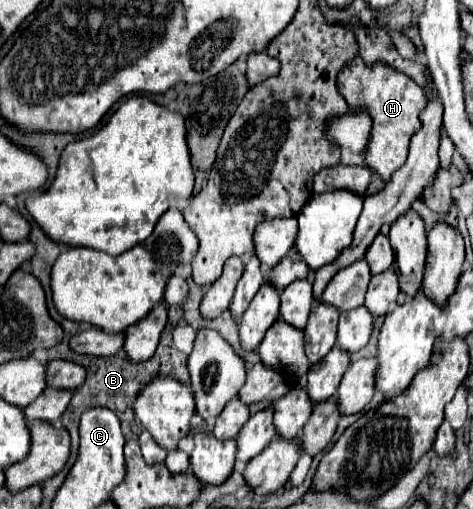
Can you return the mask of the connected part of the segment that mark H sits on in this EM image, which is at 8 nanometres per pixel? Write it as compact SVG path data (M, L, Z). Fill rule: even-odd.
M361 57L353 59L353 63L349 63L345 71L341 71L341 75L337 77L337 87L351 111L365 107L365 111L369 113L373 125L363 165L379 173L379 177L387 183L391 175L405 163L409 139L421 127L419 113L427 103L423 87L415 85L407 75L401 75L399 71L389 71L389 67L381 67L381 63L369 67L363 63Z

